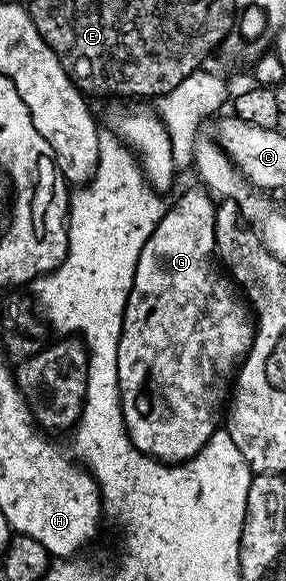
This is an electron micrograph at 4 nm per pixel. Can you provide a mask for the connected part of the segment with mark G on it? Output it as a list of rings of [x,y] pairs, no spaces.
[[[195,187],[188,189],[173,205],[165,208],[162,219],[156,222],[150,239],[146,239],[146,247],[142,247],[142,255],[138,255],[138,267],[134,271],[134,283],[130,287],[130,295],[124,312],[122,335],[118,343],[118,387],[120,388],[120,406],[126,423],[126,431],[130,435],[132,445],[148,457],[155,457],[157,461],[165,463],[179,463],[188,461],[214,435],[218,428],[216,416],[221,416],[226,402],[230,397],[230,390],[234,385],[234,378],[248,353],[252,349],[252,341],[256,338],[256,323],[253,310],[242,296],[231,276],[218,264],[214,256],[216,251],[216,210],[217,202],[207,189]]]

